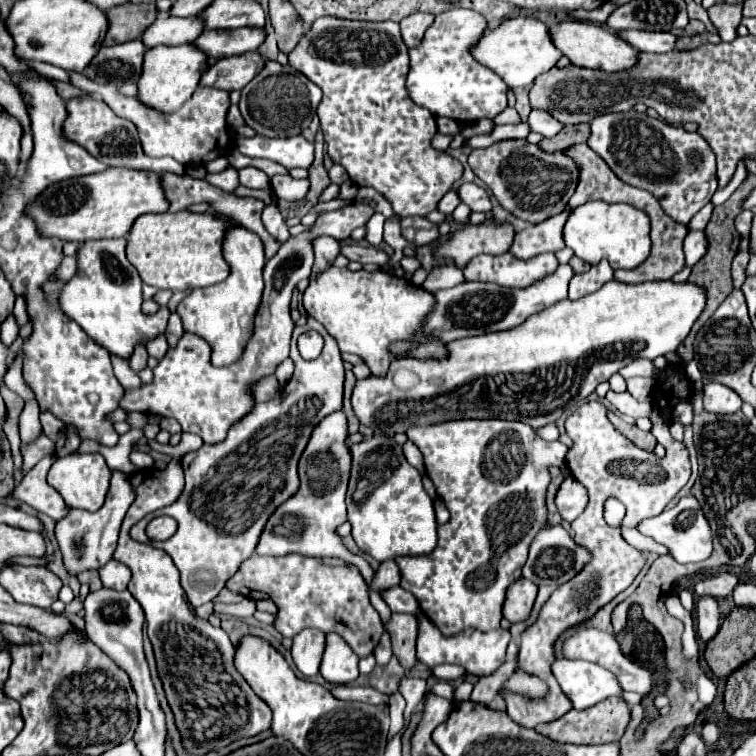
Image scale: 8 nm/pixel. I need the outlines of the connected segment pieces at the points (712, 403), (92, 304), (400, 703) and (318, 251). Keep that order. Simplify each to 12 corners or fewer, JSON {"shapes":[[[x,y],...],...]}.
{"shapes":[[[721,383],[703,387],[709,413],[731,415],[741,397]],[[125,239],[81,243],[61,311],[129,359],[171,312],[141,313]],[[400,693],[389,698],[387,741],[403,727],[406,701]],[[317,237],[311,245],[317,271],[325,271],[339,255],[339,243],[333,237]]]}

